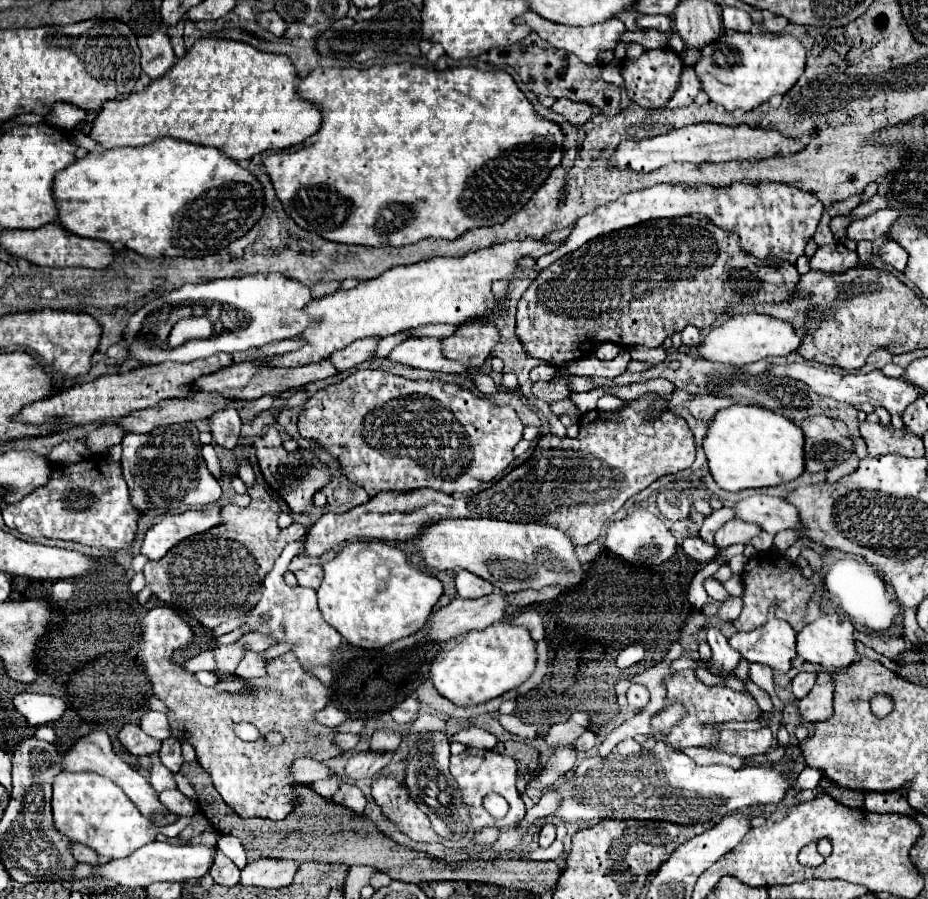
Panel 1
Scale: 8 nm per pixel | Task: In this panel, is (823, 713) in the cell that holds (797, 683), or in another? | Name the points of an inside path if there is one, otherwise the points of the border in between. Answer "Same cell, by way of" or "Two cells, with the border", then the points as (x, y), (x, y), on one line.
Two cells, with the border (800, 701), (802, 698), (805, 698), (812, 691), (812, 688), (814, 687), (814, 684), (817, 680), (817, 675)

